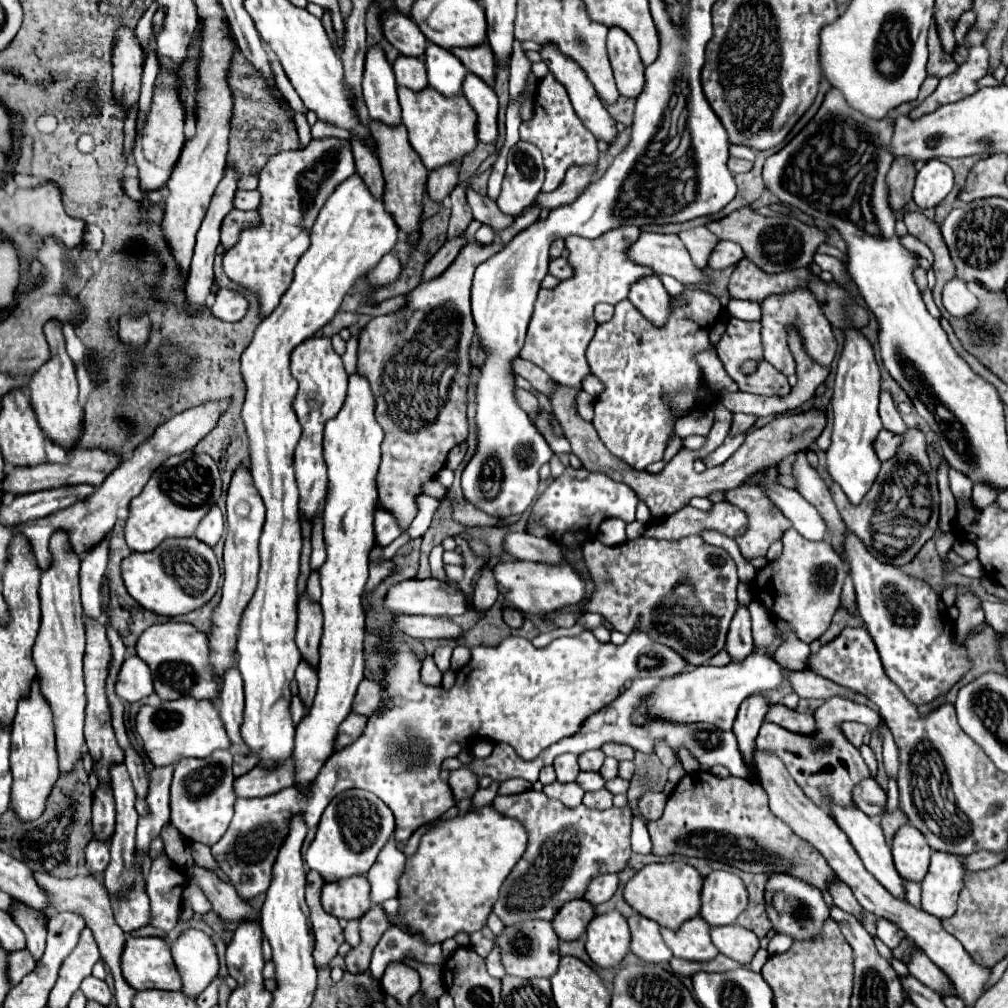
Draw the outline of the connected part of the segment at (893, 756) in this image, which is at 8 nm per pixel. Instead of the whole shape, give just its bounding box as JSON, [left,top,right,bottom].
[879,724,899,780]

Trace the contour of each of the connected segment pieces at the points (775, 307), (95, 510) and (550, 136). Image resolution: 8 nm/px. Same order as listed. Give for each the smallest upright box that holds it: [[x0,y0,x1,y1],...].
[[761,288,837,376],[19,402,227,570],[519,72,599,192]]

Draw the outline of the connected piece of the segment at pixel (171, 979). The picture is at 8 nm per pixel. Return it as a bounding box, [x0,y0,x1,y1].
[121,938,181,990]

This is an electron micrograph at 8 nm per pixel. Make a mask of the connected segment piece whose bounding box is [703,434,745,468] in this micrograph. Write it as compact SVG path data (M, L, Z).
M741 434L741 436L735 436L735 438L725 438L725 442L715 450L715 452L711 452L707 458L703 458L703 462L705 462L705 466L707 468L713 468L713 466L719 466L719 464L723 464L741 444L743 444L743 440L745 440L745 436Z

